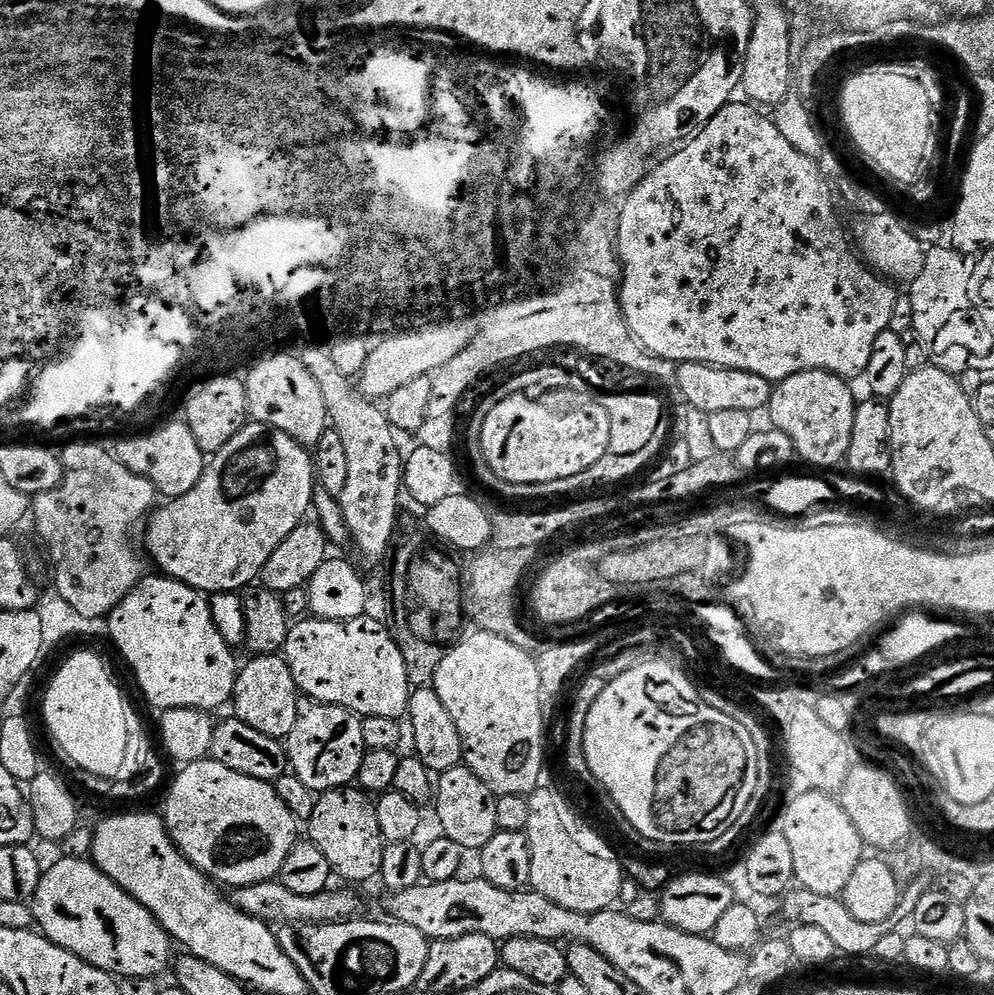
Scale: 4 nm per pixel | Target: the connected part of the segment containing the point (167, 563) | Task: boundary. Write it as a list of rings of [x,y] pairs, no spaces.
[[[255,422],[245,423],[244,427],[238,430],[238,434],[234,434],[234,438],[230,438],[230,442],[226,442],[226,446],[222,446],[222,450],[211,453],[210,459],[204,465],[204,473],[202,478],[198,478],[198,482],[194,486],[194,490],[190,490],[186,494],[169,499],[167,502],[161,503],[147,517],[146,525],[148,529],[144,532],[144,544],[148,547],[148,552],[152,555],[152,560],[157,564],[159,571],[165,576],[170,576],[174,580],[180,580],[184,584],[189,584],[192,588],[196,588],[199,592],[205,594],[215,594],[217,592],[240,592],[251,582],[252,579],[259,577],[264,571],[266,562],[270,558],[270,554],[274,554],[274,550],[278,550],[278,546],[286,539],[286,537],[294,531],[295,528],[301,527],[305,523],[306,517],[312,508],[312,494],[318,487],[318,481],[314,471],[314,456],[305,445],[299,444],[294,438],[290,438],[290,434],[286,434],[277,428],[271,428],[265,424],[257,424]]]

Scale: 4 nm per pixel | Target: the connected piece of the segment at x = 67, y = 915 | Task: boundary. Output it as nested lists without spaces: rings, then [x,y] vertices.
[[[63,858],[52,869],[45,871],[40,877],[40,885],[30,903],[36,916],[39,931],[48,939],[62,946],[67,952],[81,956],[88,964],[100,968],[103,972],[111,972],[117,978],[129,976],[159,977],[159,972],[169,971],[174,960],[174,941],[168,931],[156,921],[126,890],[119,888],[102,870],[88,858]]]

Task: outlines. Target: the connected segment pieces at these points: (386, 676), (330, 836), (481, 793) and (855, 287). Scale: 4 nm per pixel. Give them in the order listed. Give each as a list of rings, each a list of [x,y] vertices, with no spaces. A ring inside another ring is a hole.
[[[365,614],[353,620],[297,619],[288,629],[282,655],[294,674],[297,689],[307,699],[315,700],[318,704],[342,706],[362,718],[377,716],[400,720],[409,711],[410,685],[402,650],[389,625],[387,628],[382,621],[375,620],[372,614]]]
[[[356,786],[332,788],[317,799],[314,814],[306,821],[306,828],[312,835],[309,836],[311,843],[326,854],[326,862],[330,862],[337,877],[344,879],[341,881],[356,882],[352,880],[379,877],[386,841],[378,826],[376,806],[369,793]]]
[[[467,766],[439,773],[438,783],[434,788],[434,809],[440,815],[443,835],[458,842],[458,846],[466,850],[484,848],[486,842],[490,842],[490,838],[494,838],[498,831],[497,799],[496,793],[489,790]]]
[[[730,102],[725,108],[718,110],[718,114],[714,114],[714,118],[710,118],[710,122],[706,122],[695,136],[691,137],[687,142],[681,143],[673,151],[677,151],[673,156],[666,157],[658,166],[656,164],[642,183],[629,194],[622,210],[620,229],[616,238],[616,251],[619,255],[619,262],[623,272],[623,276],[618,281],[618,291],[620,293],[620,305],[624,310],[626,322],[633,334],[640,339],[640,344],[643,348],[650,350],[658,358],[666,358],[672,361],[677,366],[682,364],[709,364],[715,368],[746,370],[750,374],[758,374],[758,378],[766,378],[773,382],[779,382],[790,378],[794,374],[802,374],[803,372],[832,372],[835,376],[845,378],[853,378],[852,376],[863,377],[866,366],[870,366],[870,350],[874,350],[874,342],[878,338],[878,334],[887,332],[890,329],[890,318],[894,314],[894,306],[898,295],[897,285],[889,282],[883,276],[877,275],[858,255],[849,233],[847,231],[844,233],[844,224],[840,221],[839,214],[836,213],[837,193],[834,191],[828,177],[824,175],[824,171],[818,166],[818,162],[814,162],[806,154],[802,154],[802,150],[794,150],[794,146],[790,146],[790,142],[786,142],[786,138],[782,138],[782,130],[778,130],[775,119],[768,117],[767,120],[760,113],[763,111],[759,107],[753,106],[748,102],[743,102],[744,104],[736,103]]]

